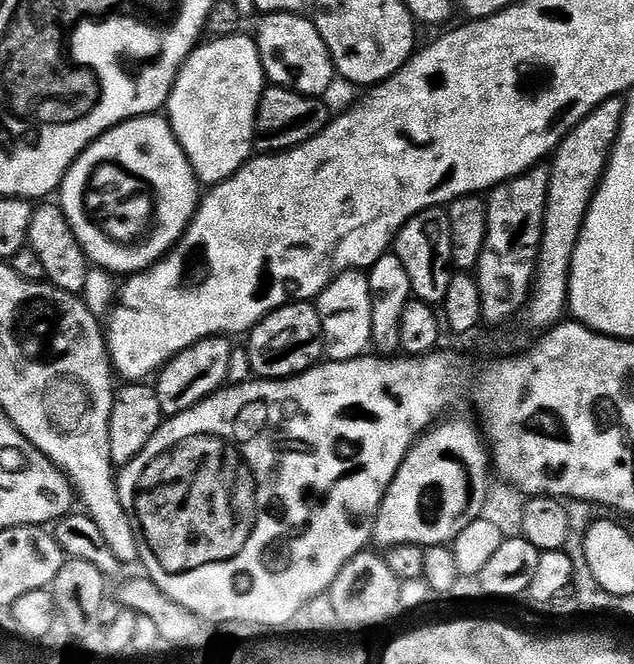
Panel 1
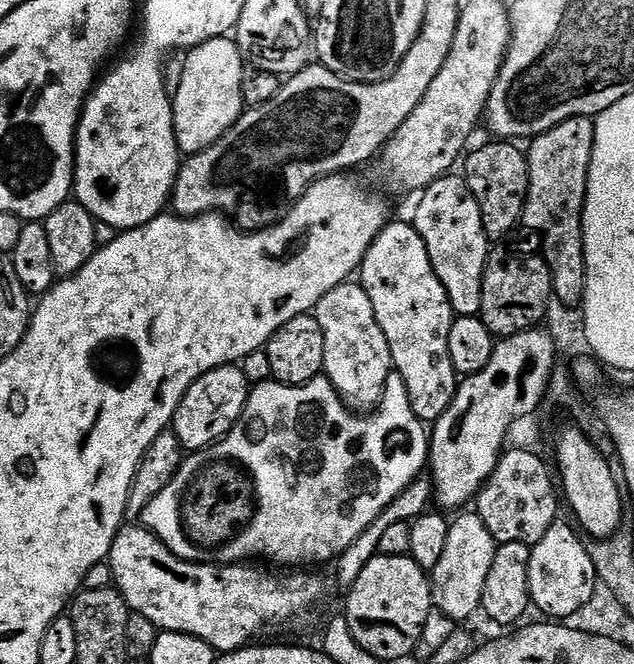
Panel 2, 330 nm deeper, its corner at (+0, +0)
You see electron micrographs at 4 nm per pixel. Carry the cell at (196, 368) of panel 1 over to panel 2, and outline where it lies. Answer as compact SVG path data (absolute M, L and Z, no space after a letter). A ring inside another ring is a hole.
M224 364L221 368L212 368L203 372L184 392L176 408L176 417L170 428L180 439L181 449L203 450L211 448L218 440L223 440L226 433L240 420L244 407L248 405L250 385L238 366Z

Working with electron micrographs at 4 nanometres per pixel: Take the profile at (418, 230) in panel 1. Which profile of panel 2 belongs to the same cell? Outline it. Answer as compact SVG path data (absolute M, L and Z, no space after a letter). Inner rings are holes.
M456 174L443 176L419 193L416 213L410 217L442 282L456 316L479 316L482 306L482 278L490 255L490 241L482 226L482 214L468 183Z

